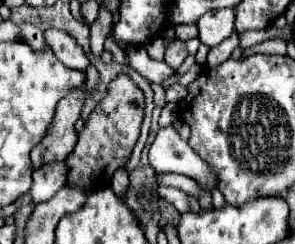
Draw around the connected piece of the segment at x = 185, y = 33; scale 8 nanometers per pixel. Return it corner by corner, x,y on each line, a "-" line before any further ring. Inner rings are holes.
187,24
187,26
175,26
175,36
179,40
193,40
197,38
197,26
195,24

